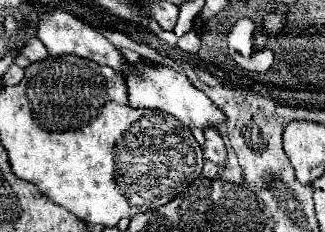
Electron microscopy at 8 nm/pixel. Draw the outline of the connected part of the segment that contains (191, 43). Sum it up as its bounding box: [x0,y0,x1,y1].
[177,29,199,55]

